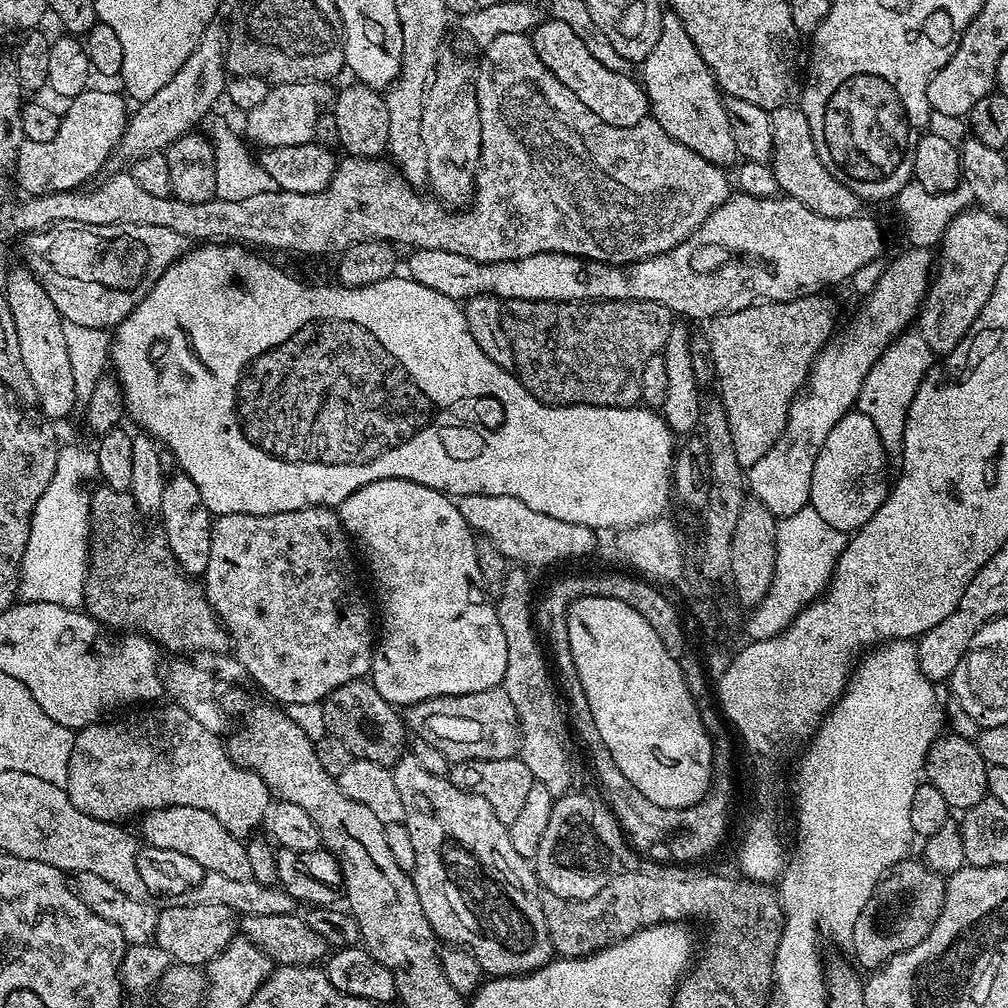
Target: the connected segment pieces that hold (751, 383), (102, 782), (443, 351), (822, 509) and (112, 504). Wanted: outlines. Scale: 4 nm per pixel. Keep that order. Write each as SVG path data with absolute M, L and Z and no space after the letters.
M817 294L797 300L756 304L753 308L716 316L707 325L706 335L712 347L711 358L716 367L716 384L720 388L718 399L723 402L726 418L730 422L734 454L744 469L754 466L754 462L758 462L758 458L762 458L766 450L770 450L770 446L778 442L788 421L788 407L808 381L808 371L816 361L816 355L833 335L836 308L826 297L827 295Z
M144 706L129 711L124 714L129 716L121 720L109 719L107 722L87 724L75 733L66 785L70 802L74 802L82 814L109 822L124 822L127 816L139 817L145 812L169 808L172 804L194 806L214 814L214 818L218 818L218 822L222 822L230 834L241 838L251 837L255 833L252 831L265 823L274 800L266 782L262 782L262 778L258 778L258 774L249 768L239 768L228 757L225 741L217 733L206 730L206 726L201 726L195 718L190 718L186 710L175 706L156 707L160 706Z
M201 243L193 247L180 260L175 260L171 266L158 278L158 282L142 298L139 306L129 314L121 324L114 329L114 339L111 341L110 364L114 369L114 375L119 380L121 390L124 393L124 411L127 419L132 419L137 429L143 430L157 442L162 442L163 447L173 452L176 459L176 467L181 473L194 478L194 486L202 493L202 502L212 512L213 517L225 516L226 514L258 514L269 516L270 514L282 514L290 510L302 510L309 506L339 506L343 500L354 490L366 486L370 482L378 482L386 478L398 478L399 480L413 480L422 486L430 486L439 492L446 492L453 498L469 496L470 494L498 494L506 498L518 498L518 502L526 502L530 510L538 510L538 514L550 514L550 518L562 518L562 522L578 522L582 526L593 530L600 528L612 528L619 530L629 528L635 524L641 524L647 520L654 520L657 516L665 515L664 507L668 504L668 496L673 491L673 459L674 459L674 434L668 428L663 415L659 411L647 406L633 406L631 408L603 408L593 404L543 404L516 375L515 371L498 366L498 362L490 362L486 354L474 342L474 334L470 334L470 326L464 317L464 309L459 303L446 294L438 294L438 290L430 290L430 286L422 286L414 282L407 275L397 274L386 278L382 282L374 282L370 286L361 288L346 288L339 283L332 284L303 284L292 276L287 276L280 268L275 268L268 260L263 260L255 251L239 244L206 244Z
M857 410L847 412L838 422L838 426L830 430L830 438L822 442L822 450L814 466L814 478L810 482L810 507L822 514L822 522L830 522L830 526L845 534L855 532L874 515L878 506L882 506L882 502L888 497L890 480L884 477L888 472L888 461L889 457L870 418Z
M107 486L93 491L83 611L101 626L143 634L161 649L176 652L172 654L229 651L228 631L214 614L203 583L184 574L164 535L144 536L140 523L142 517L131 492Z

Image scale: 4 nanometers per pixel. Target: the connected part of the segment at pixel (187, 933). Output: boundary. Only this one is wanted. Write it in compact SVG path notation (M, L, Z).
M173 902L169 908L161 907L158 911L158 926L156 927L155 944L166 954L172 956L178 964L194 964L197 966L207 965L222 950L228 948L228 944L235 940L238 935L238 913L230 910L230 906L210 906L209 904L181 904Z

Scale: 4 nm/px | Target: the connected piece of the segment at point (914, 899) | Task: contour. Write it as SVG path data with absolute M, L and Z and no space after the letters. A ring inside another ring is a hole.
M912 859L901 860L880 881L880 885L872 892L870 902L862 906L858 922L854 922L850 943L852 952L856 955L855 963L861 969L875 970L884 967L898 954L918 946L918 942L922 942L922 938L930 934L934 922L938 922L938 914L944 901L945 877L930 870L919 859Z

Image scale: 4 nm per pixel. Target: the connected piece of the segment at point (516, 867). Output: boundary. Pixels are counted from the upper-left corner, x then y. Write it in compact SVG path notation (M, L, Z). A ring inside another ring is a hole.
M406 754L392 768L392 777L394 786L398 786L398 794L402 797L402 806L404 807L404 824L410 830L410 838L414 845L414 870L411 872L411 878L414 886L418 890L418 902L422 902L422 914L430 922L430 926L436 932L437 939L450 946L459 946L468 949L476 958L478 958L481 971L489 977L497 976L519 976L528 972L535 972L544 967L553 957L552 943L550 942L549 931L546 930L546 914L544 913L544 896L540 887L540 880L536 876L535 867L510 842L508 825L498 822L494 810L490 810L490 802L486 798L478 798L478 794L470 794L466 790L458 790L443 776L435 776L422 768L418 758L414 755Z

